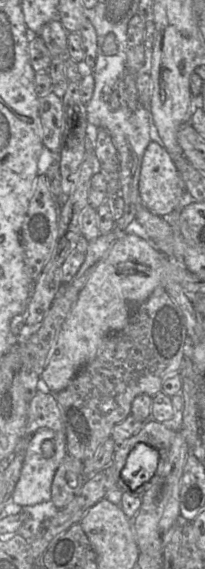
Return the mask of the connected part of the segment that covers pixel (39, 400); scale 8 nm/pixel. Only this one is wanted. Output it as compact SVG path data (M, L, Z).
M37 391L28 404L24 437L31 437L40 428L64 431L63 416L54 393Z

